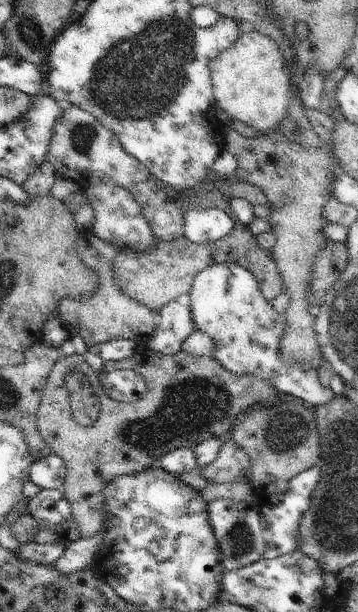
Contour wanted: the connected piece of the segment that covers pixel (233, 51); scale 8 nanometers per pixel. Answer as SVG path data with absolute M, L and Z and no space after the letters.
M261 31L243 33L210 64L214 102L232 120L266 133L283 121L290 107L291 80L276 40Z

